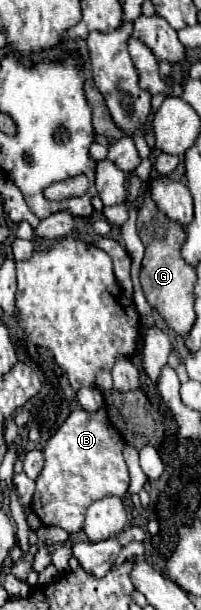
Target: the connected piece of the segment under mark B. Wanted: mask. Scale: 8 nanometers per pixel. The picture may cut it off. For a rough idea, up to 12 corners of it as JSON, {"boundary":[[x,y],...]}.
{"boundary":[[76,408],[42,448],[32,510],[70,534],[124,496],[124,440]]}

